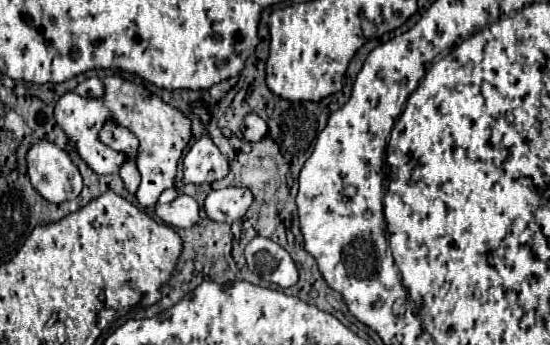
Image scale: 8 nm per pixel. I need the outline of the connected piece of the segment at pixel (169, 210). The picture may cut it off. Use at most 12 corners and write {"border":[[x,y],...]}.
{"border":[[180,193],[156,205],[156,215],[172,227],[198,223],[196,199]]}

